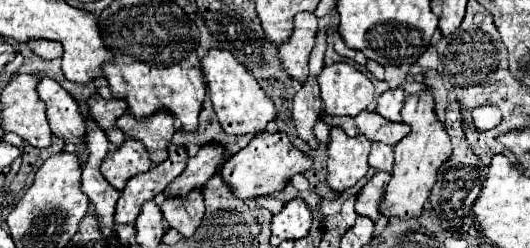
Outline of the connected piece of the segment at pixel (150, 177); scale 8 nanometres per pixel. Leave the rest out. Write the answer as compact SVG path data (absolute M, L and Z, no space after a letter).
M171 143L167 151L169 157L163 163L153 165L147 173L137 173L135 177L131 177L131 181L127 181L115 207L115 225L133 225L141 211L141 205L161 193L177 175L183 173L187 165L187 151L175 143Z

